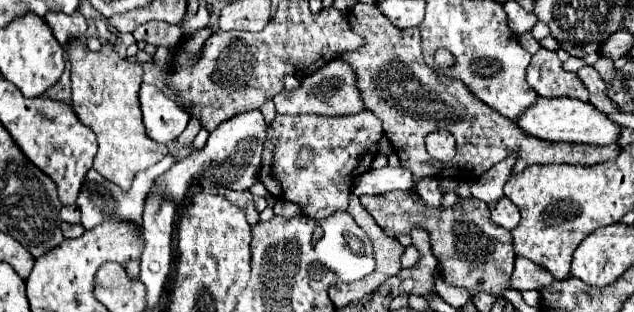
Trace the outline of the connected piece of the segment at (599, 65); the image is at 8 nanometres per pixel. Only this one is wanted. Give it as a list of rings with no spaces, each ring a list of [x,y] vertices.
[[[600,58],[600,62],[596,62],[594,64],[594,68],[602,74],[602,78],[606,80],[606,84],[610,84],[610,80],[612,80],[612,76],[614,76],[614,62],[610,60],[610,58]]]

